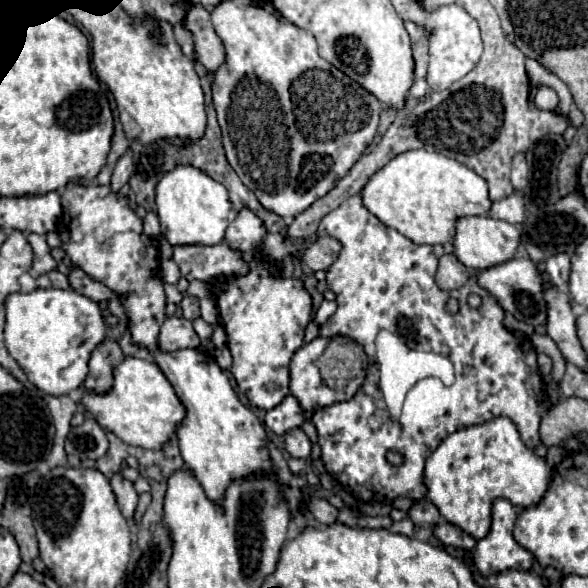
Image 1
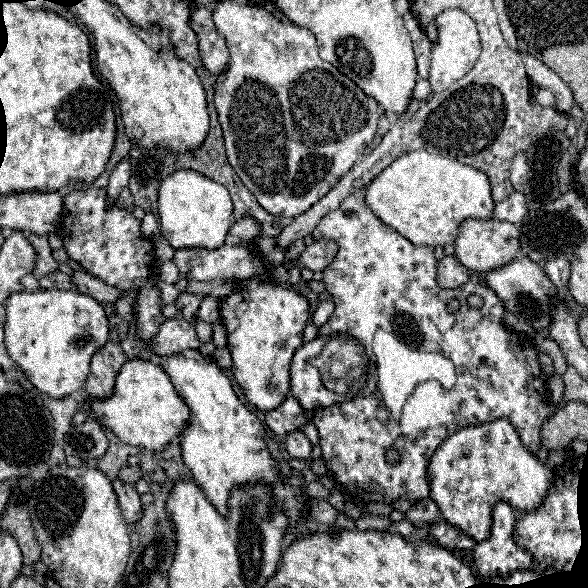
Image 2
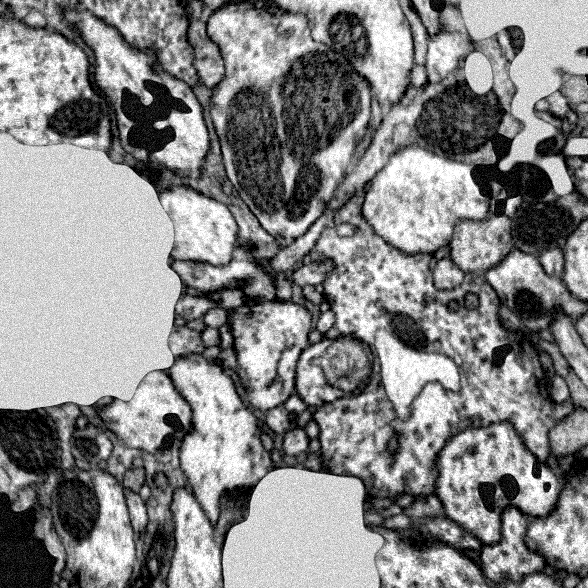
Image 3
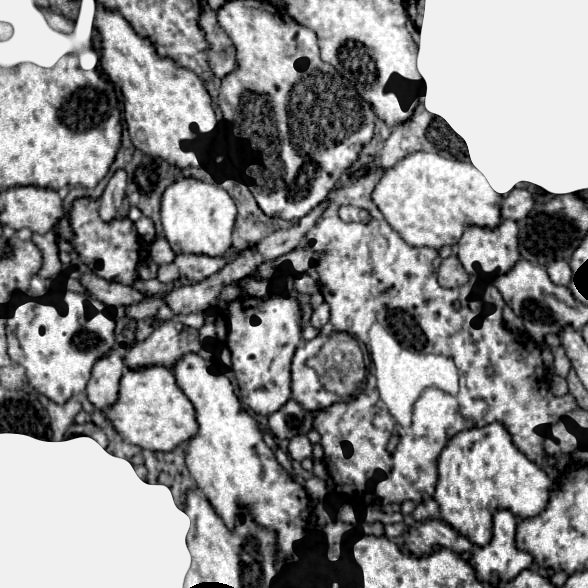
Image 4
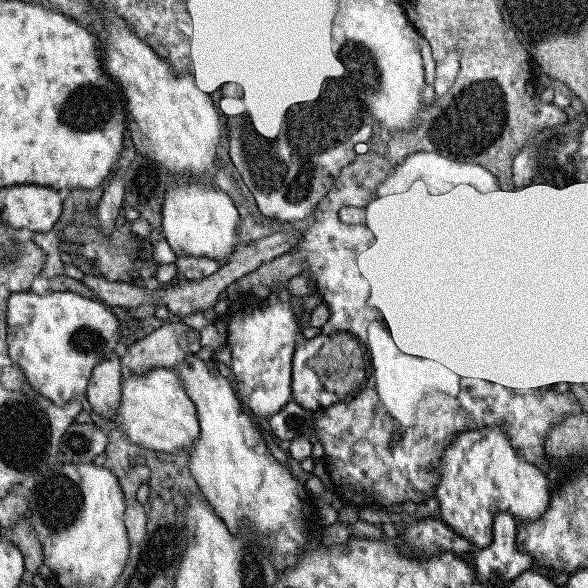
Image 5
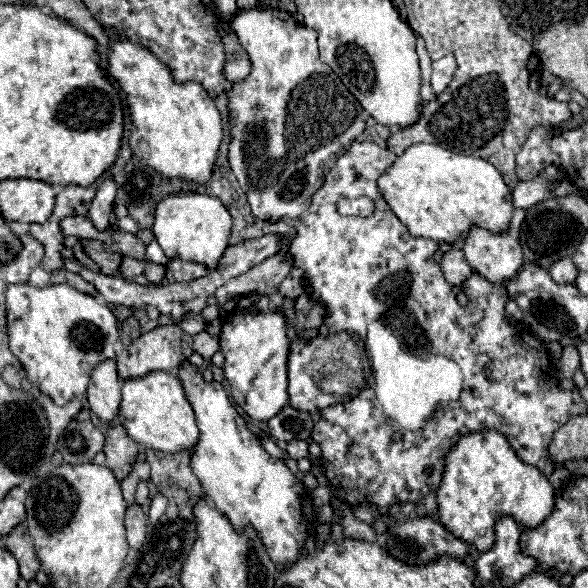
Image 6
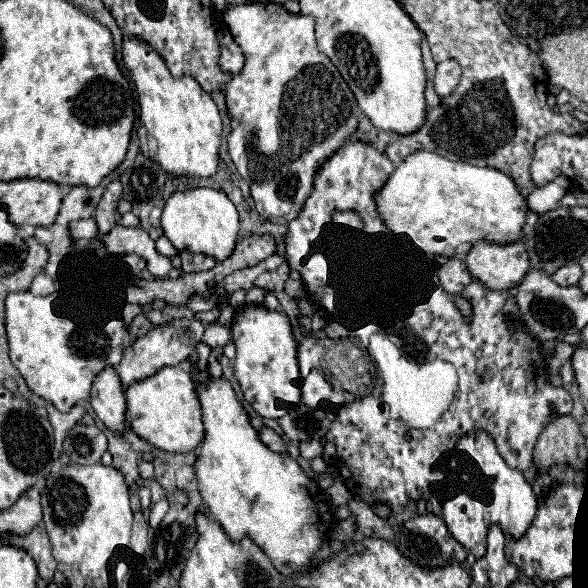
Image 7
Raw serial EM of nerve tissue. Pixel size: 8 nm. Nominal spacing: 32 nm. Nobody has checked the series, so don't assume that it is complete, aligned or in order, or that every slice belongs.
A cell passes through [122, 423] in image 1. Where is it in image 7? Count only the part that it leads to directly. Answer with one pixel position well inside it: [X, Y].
[162, 408]

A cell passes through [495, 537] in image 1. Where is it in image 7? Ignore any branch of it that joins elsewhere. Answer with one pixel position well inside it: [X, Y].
[494, 572]

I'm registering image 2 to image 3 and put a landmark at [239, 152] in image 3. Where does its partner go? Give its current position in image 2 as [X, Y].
[242, 138]

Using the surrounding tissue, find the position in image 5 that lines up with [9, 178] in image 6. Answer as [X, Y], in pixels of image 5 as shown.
[16, 183]

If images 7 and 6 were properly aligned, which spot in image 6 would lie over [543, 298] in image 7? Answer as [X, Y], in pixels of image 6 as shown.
[543, 299]

